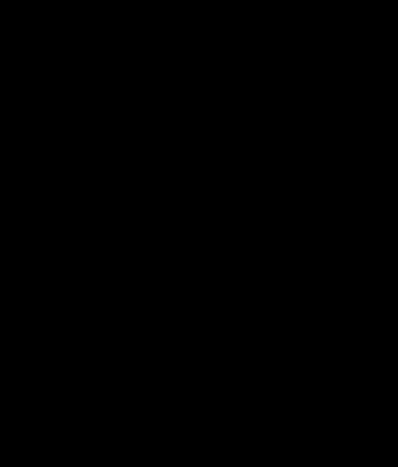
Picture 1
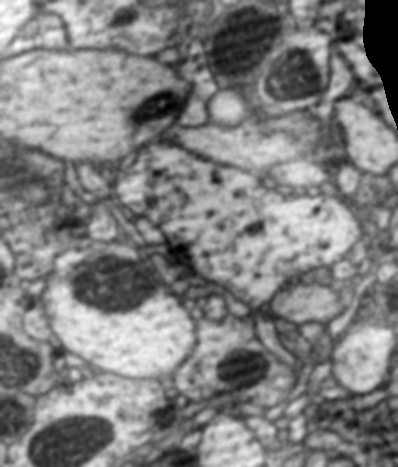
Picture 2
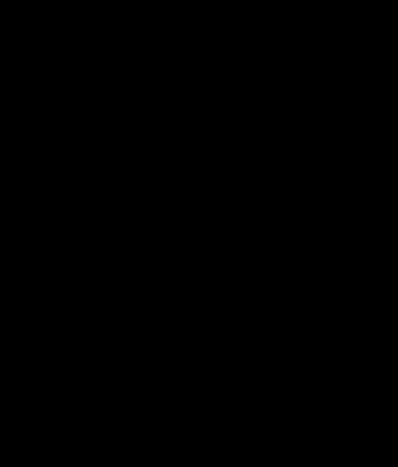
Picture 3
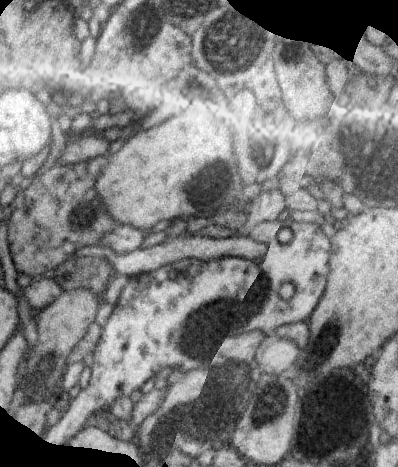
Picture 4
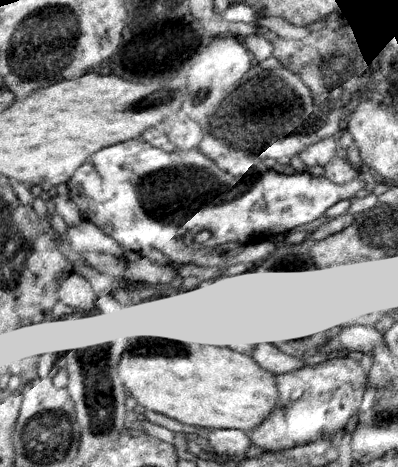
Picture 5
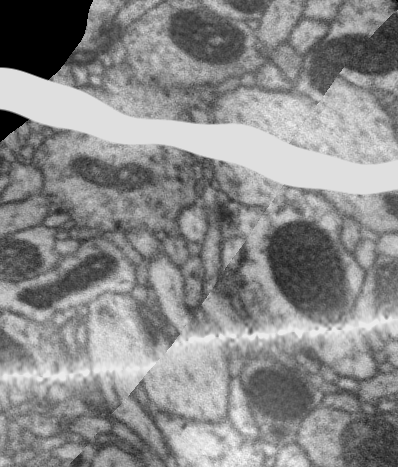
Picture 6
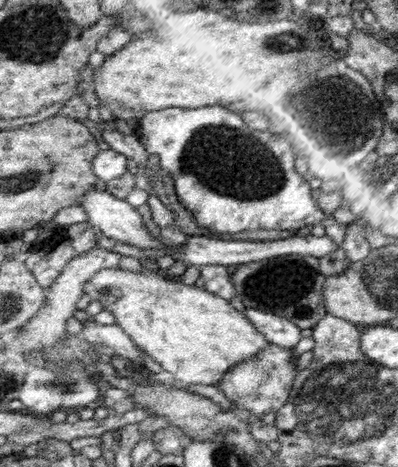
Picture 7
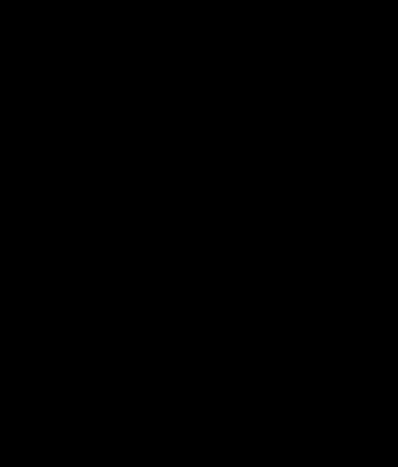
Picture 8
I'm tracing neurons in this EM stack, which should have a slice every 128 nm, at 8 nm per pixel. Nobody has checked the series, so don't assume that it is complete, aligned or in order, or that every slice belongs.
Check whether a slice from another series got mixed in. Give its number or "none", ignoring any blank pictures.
none

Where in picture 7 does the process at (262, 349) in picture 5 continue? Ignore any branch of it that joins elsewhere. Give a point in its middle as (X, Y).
(279, 330)

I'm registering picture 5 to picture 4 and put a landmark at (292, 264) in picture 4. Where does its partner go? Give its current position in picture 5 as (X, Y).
(115, 189)

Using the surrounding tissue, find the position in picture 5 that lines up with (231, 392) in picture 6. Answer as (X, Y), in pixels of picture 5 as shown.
(274, 365)

